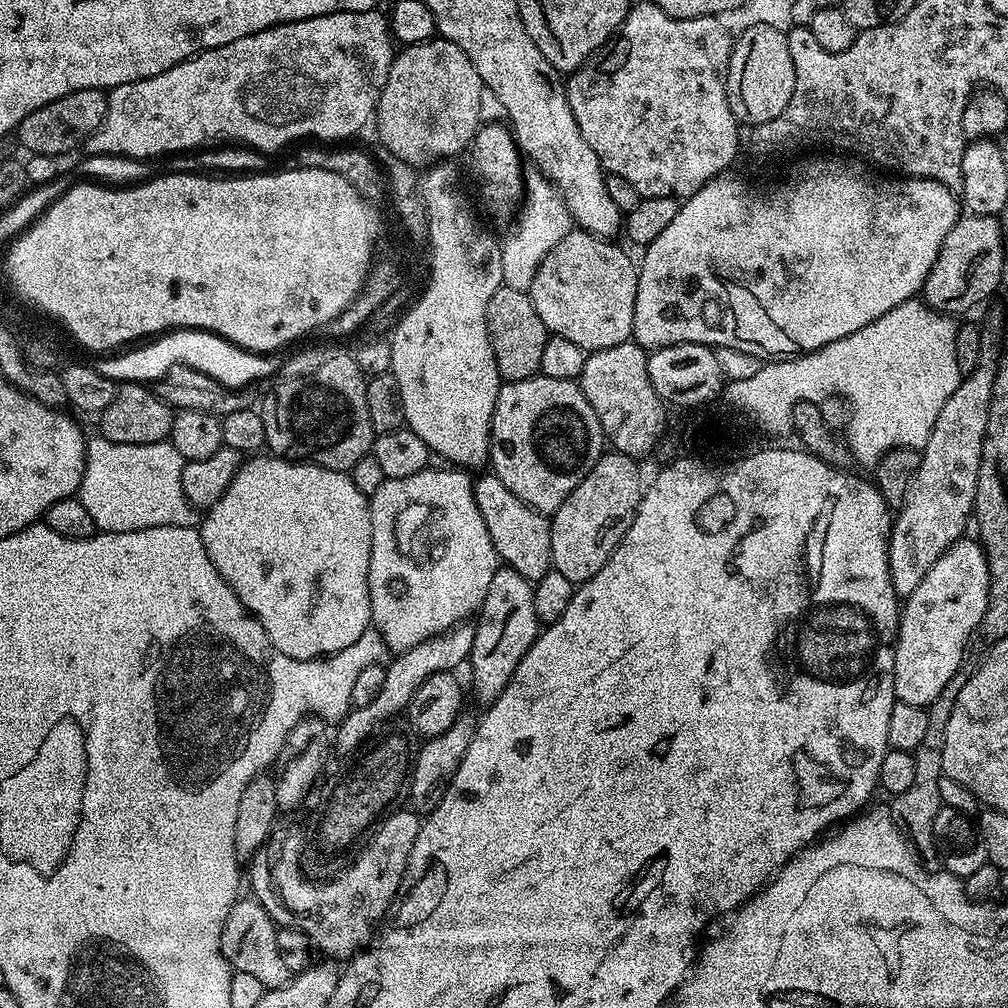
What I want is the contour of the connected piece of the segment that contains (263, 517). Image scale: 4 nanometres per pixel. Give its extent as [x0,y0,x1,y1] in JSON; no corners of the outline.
[198,454,372,660]

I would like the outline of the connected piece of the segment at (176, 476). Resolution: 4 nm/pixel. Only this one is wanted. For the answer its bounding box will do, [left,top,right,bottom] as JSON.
[78,438,197,532]

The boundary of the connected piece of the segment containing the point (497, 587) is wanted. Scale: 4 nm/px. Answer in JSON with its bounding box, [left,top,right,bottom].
[470,567,542,706]

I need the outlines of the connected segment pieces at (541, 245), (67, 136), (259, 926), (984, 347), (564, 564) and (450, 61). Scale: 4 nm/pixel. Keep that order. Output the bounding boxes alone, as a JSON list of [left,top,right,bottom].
[[500,170,574,292],[16,89,108,157],[220,898,290,989],[888,316,1004,598],[551,450,642,586],[374,38,486,166]]

